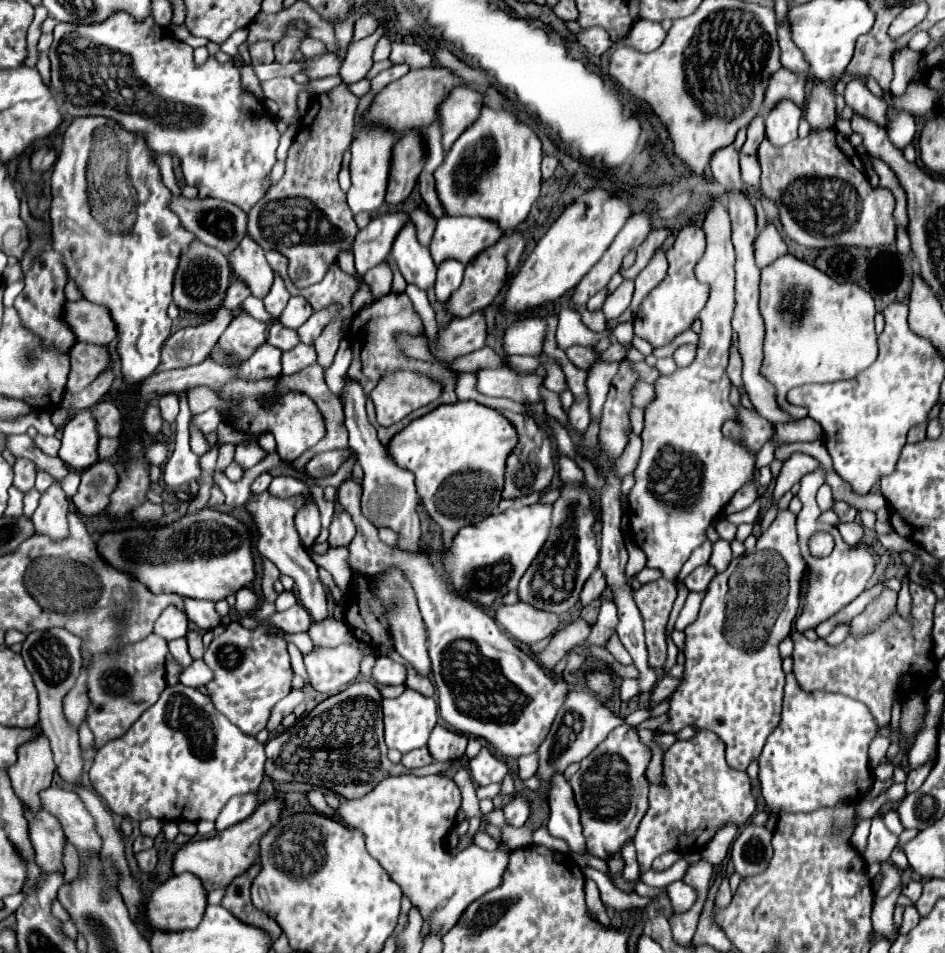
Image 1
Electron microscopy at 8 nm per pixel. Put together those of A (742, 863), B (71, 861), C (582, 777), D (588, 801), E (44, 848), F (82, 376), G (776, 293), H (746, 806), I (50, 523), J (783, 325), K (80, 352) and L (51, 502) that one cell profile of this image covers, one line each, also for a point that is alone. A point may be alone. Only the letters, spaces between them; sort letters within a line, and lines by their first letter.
A
B
C D
E
F K
G J
H
I L

